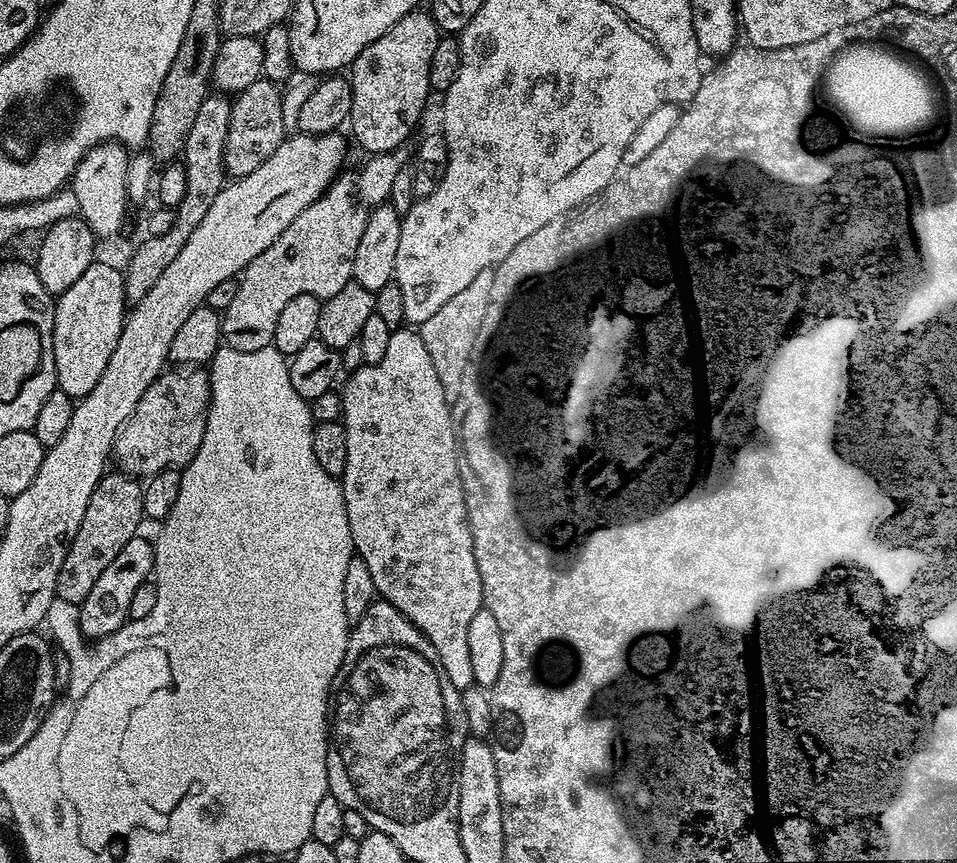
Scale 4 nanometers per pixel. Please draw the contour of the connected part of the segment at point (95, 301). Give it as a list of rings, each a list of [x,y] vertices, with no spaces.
[[[93,262],[70,290],[59,293],[54,300],[56,387],[73,398],[90,394],[90,390],[98,386],[98,378],[102,378],[102,370],[106,370],[124,329],[124,273],[112,264],[100,263]]]

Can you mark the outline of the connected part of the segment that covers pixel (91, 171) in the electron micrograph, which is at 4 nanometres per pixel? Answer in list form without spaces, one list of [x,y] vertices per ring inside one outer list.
[[[109,142],[94,146],[78,162],[70,181],[70,188],[78,198],[80,219],[90,226],[98,238],[116,236],[124,224],[124,215],[130,208],[127,194],[127,166],[130,152],[125,145]]]

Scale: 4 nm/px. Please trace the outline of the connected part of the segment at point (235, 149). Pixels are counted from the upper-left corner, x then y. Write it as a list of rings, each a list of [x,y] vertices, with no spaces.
[[[261,78],[235,95],[223,150],[224,169],[229,177],[240,179],[253,173],[286,138],[284,108],[277,88],[273,81]]]

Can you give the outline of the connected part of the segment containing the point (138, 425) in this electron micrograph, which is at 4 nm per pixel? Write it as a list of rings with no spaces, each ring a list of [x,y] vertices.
[[[165,370],[142,394],[142,402],[134,406],[134,414],[116,436],[114,460],[127,475],[133,478],[147,478],[167,468],[183,469],[198,454],[198,446],[202,446],[202,434],[206,434],[206,418],[208,417],[208,399],[212,393],[208,389],[208,372],[204,370]]]

